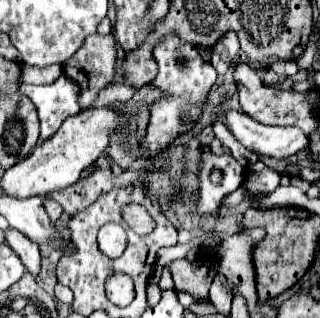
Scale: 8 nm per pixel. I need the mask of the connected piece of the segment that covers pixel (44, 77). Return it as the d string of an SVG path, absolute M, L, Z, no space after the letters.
M24 65L22 83L48 85L48 83L54 83L60 73L62 73L60 65L48 65L48 67L28 67L28 65Z

